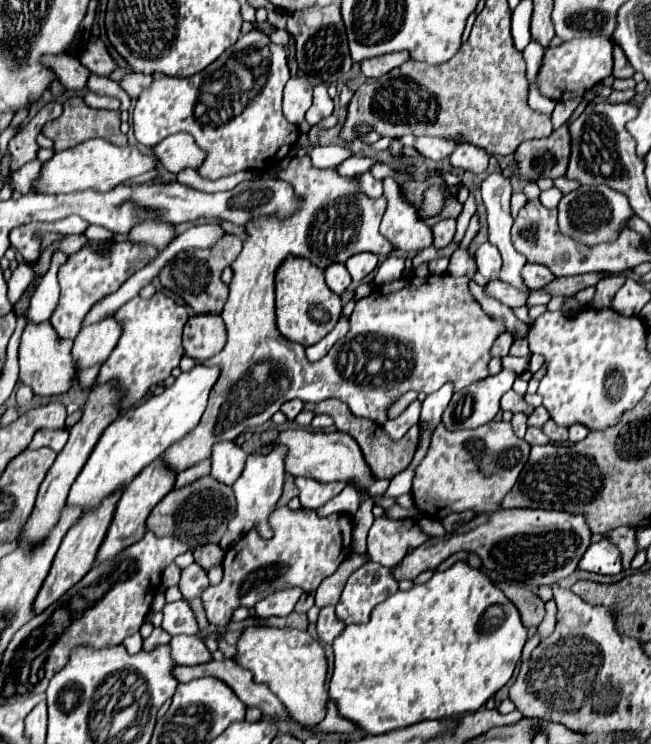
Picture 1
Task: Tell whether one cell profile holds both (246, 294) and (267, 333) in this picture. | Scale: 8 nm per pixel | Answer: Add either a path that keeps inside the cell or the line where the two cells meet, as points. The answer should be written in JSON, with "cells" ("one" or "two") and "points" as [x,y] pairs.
{"cells":"one","points":[[254,321]]}

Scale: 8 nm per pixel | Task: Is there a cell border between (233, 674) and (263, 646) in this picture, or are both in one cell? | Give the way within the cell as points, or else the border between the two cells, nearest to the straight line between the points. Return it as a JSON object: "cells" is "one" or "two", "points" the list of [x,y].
{"cells":"two","points":[[236,660],[238,665],[241,665],[244,669],[249,669],[253,673],[256,683],[268,685],[272,693],[277,695],[278,699],[283,703]]}

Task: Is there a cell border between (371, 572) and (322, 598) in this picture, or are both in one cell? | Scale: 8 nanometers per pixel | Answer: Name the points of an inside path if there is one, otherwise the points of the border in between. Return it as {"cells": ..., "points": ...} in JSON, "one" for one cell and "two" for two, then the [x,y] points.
{"cells":"two","points":[[335,606],[340,600],[341,592],[344,590],[350,575],[369,560]]}

